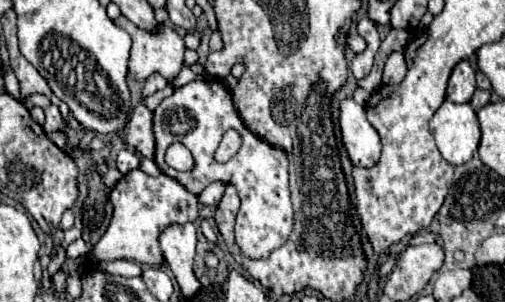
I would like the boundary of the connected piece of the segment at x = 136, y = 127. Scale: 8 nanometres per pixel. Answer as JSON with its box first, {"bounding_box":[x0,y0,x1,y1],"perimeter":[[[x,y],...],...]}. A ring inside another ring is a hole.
{"bounding_box":[126,103,156,159],"perimeter":[[[142,103],[134,107],[134,113],[128,121],[126,143],[132,145],[142,157],[154,159],[156,139],[154,139],[154,131],[152,131],[152,111]]]}

